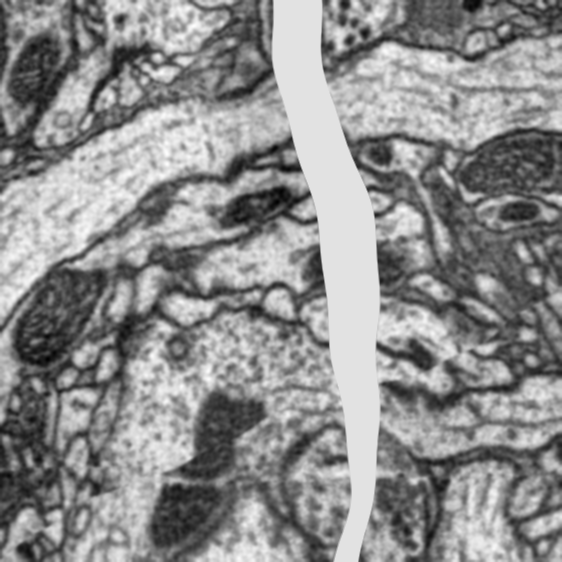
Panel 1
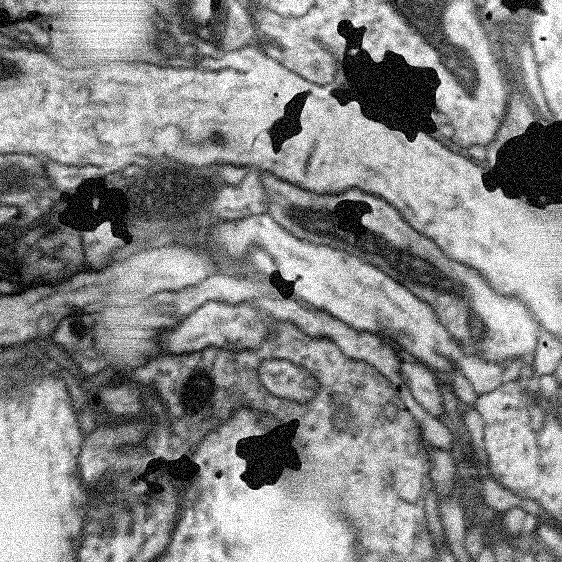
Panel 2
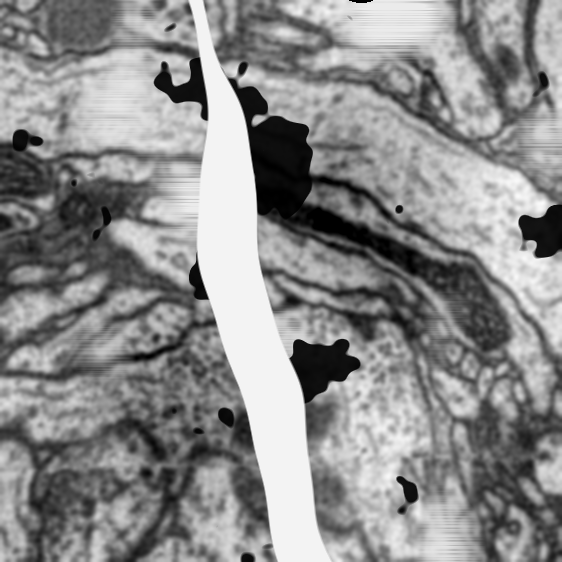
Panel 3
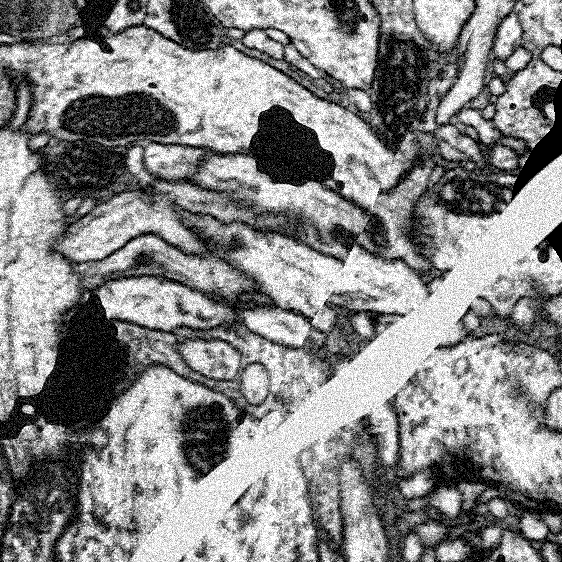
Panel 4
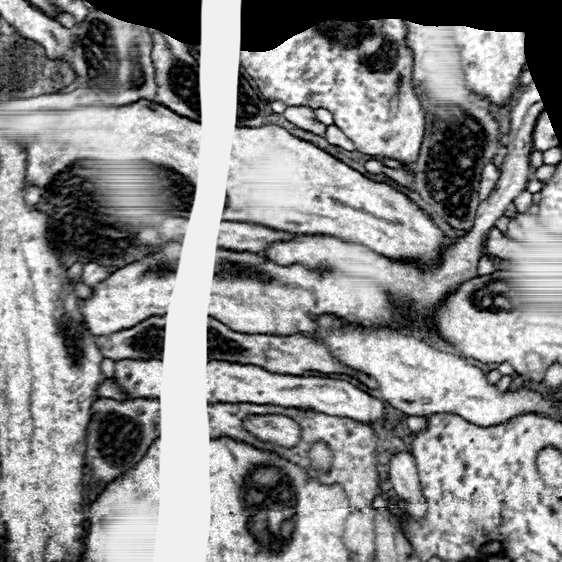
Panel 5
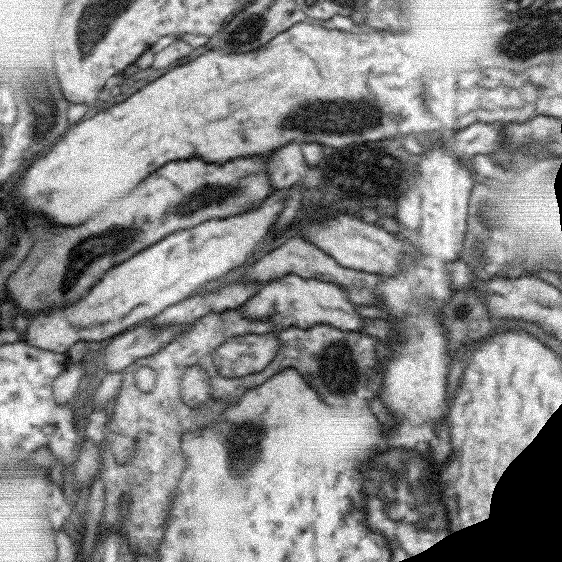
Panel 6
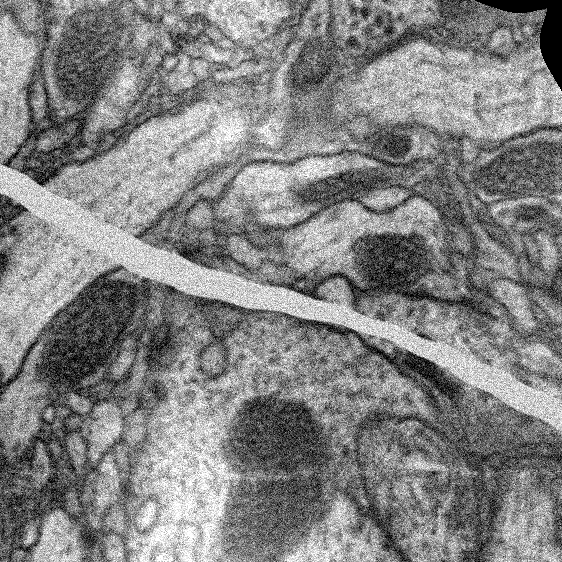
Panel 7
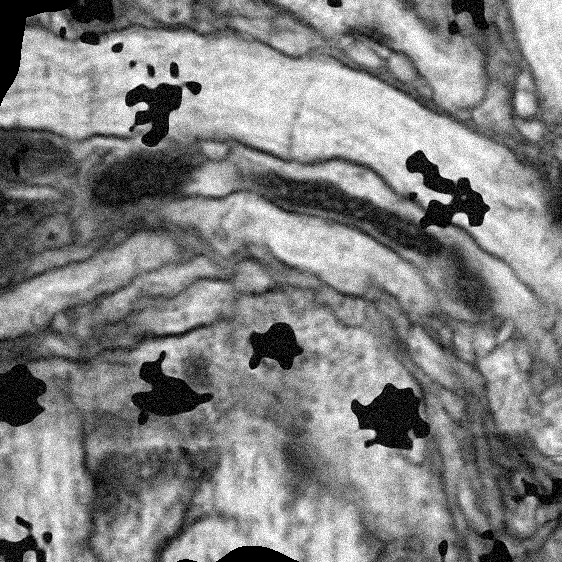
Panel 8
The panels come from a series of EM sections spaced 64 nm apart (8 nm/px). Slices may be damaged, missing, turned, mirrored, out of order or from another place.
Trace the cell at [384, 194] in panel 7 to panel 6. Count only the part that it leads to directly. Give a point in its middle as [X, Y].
[287, 168]

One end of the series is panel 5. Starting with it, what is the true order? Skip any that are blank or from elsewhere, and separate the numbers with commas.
5, 4, 6, 2, 8, 3, 1, 7

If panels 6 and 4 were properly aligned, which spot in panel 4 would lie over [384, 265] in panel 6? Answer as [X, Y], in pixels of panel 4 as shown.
[56, 258]

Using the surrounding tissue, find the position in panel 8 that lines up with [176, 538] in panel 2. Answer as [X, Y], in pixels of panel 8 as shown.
[186, 518]

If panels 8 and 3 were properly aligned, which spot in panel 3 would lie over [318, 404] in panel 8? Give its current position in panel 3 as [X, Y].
[336, 421]

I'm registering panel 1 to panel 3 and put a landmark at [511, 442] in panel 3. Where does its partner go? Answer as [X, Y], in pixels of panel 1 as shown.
[26, 450]

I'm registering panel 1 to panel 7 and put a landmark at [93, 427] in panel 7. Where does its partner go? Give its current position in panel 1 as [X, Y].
[59, 417]

